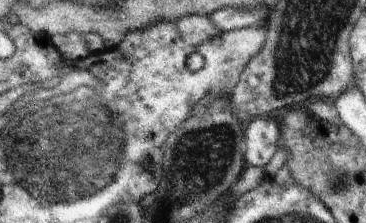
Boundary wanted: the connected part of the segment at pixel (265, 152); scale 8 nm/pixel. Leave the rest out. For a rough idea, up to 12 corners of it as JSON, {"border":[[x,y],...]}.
{"border":[[275,121],[245,125],[246,166],[266,166],[281,145]]}

